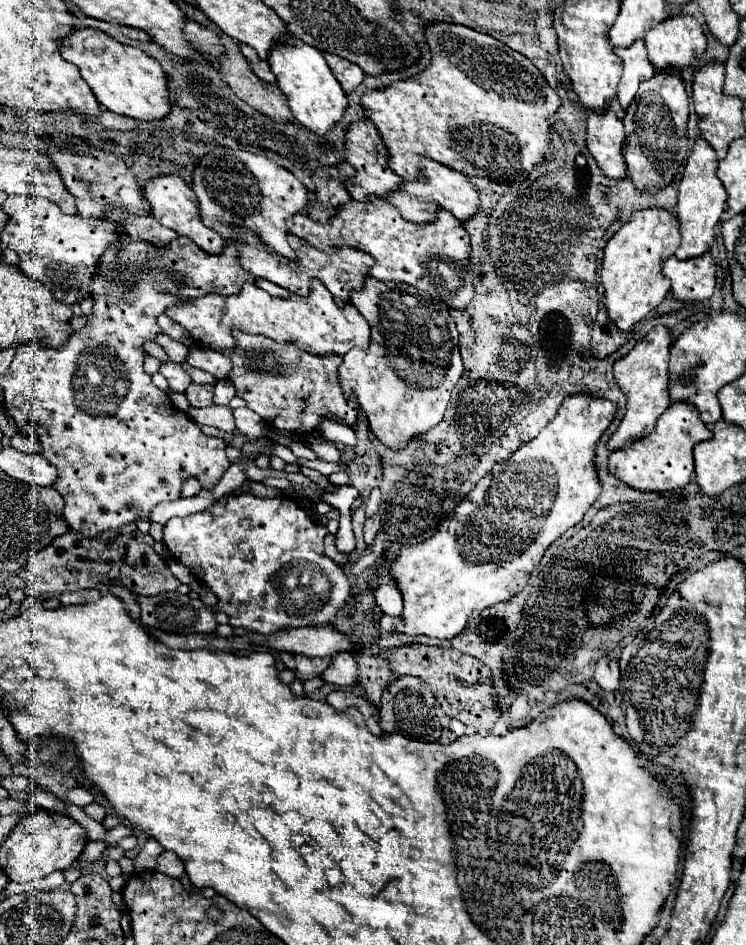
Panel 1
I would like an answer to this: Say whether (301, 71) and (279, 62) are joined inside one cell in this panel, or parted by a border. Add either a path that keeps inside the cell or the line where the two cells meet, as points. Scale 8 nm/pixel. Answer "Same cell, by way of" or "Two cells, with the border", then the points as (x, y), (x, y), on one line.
Same cell, by way of (289, 70)

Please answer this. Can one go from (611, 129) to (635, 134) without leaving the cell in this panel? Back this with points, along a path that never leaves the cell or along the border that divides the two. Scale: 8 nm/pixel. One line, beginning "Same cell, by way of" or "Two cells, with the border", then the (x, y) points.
Two cells, with the border (625, 109), (625, 116), (622, 120), (625, 128), (625, 138), (624, 145), (622, 146), (622, 154), (624, 155), (627, 164), (627, 177)

